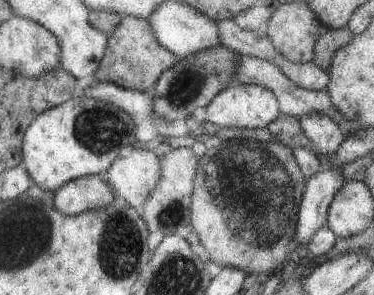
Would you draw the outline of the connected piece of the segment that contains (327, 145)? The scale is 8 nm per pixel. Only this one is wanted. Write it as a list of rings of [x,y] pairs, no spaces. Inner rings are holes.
[[[325,113],[305,115],[299,118],[299,120],[305,136],[311,141],[311,151],[321,158],[325,154],[334,153],[344,141],[345,134],[342,128],[335,121],[332,121],[332,118]]]

